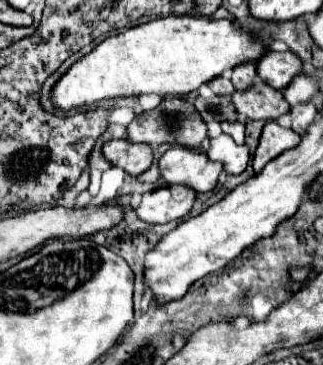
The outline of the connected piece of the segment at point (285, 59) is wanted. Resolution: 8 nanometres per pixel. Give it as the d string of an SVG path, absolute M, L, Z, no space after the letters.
M269 51L267 55L261 57L261 61L257 61L259 77L267 85L279 91L285 89L301 73L301 69L303 69L301 59L291 51L285 51L285 53Z

